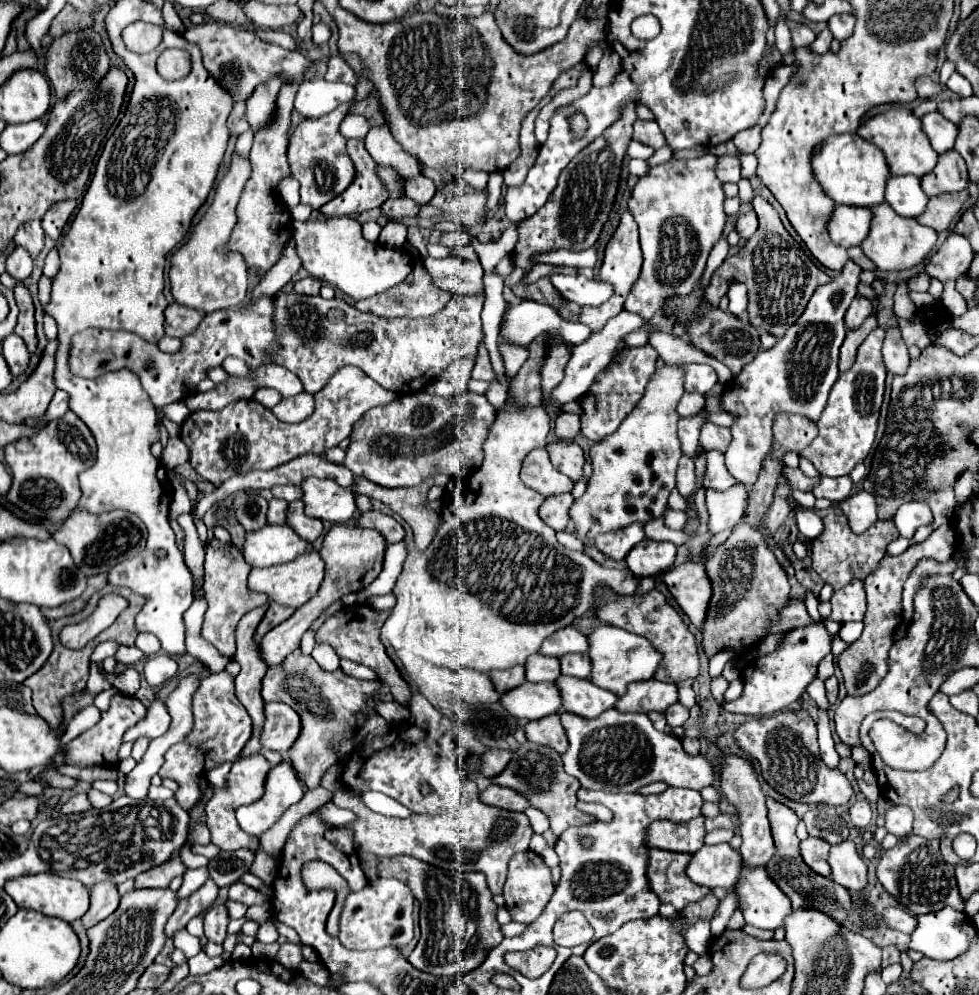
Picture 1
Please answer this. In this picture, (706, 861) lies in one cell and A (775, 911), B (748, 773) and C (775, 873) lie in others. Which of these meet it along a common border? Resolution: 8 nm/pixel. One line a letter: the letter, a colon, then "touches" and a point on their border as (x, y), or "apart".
A: touches (738, 876)
B: touches (741, 856)
C: apart

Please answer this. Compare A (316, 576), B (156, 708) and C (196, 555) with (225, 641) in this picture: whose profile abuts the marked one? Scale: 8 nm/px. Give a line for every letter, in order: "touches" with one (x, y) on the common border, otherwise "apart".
A: touches (254, 590)
B: apart
C: touches (204, 564)

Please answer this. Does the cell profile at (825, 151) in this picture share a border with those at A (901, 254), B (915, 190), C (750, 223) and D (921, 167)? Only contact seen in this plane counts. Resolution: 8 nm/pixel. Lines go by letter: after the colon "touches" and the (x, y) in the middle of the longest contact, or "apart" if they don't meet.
A: touches (877, 205)
B: touches (885, 188)
C: apart
D: touches (879, 148)

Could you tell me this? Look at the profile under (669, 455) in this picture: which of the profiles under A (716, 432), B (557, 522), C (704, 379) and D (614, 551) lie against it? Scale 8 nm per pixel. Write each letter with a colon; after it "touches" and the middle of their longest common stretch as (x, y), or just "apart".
A: apart
B: touches (569, 510)
C: touches (684, 377)
D: touches (617, 529)

